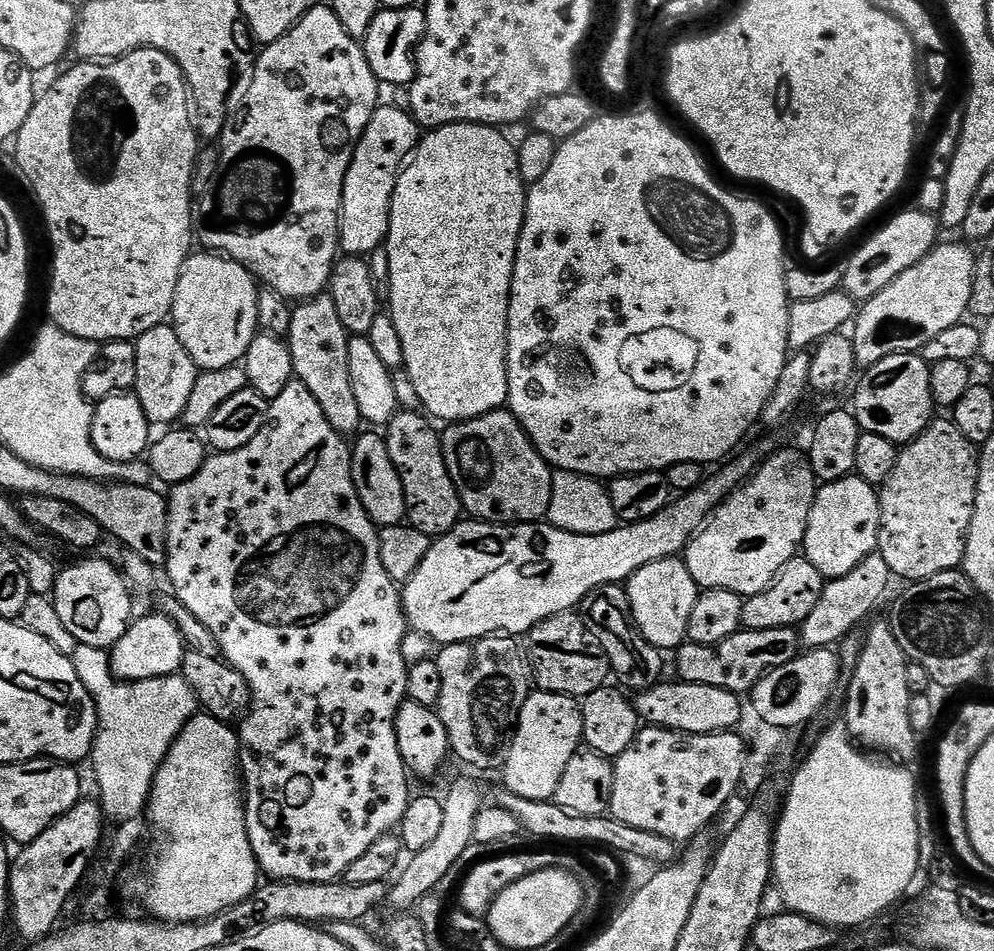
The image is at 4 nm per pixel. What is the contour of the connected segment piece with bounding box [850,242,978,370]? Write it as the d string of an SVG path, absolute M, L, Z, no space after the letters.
M937 243L922 262L910 266L906 274L898 274L874 298L863 301L850 332L856 363L861 369L869 369L891 355L919 353L927 340L942 334L942 330L950 330L950 326L969 315L978 256L968 249L971 247L967 243L959 243Z

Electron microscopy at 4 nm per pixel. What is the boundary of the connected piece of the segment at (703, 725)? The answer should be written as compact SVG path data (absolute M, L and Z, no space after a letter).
M661 682L643 689L635 697L636 712L645 725L668 728L671 732L686 732L690 736L710 736L713 732L730 732L744 716L741 697L730 690L718 690L718 686L698 686L675 682Z

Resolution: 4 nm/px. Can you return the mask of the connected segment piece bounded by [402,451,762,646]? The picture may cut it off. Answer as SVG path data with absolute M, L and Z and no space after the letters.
M741 451L735 458L729 459L723 466L717 467L715 469L717 472L713 476L711 473L694 490L677 495L661 512L654 514L648 520L634 522L633 524L620 524L617 528L610 530L606 534L574 534L561 528L555 528L551 522L537 522L535 524L490 524L472 518L467 521L469 524L467 522L457 524L445 536L437 536L433 539L426 558L422 558L422 566L418 566L418 570L414 570L414 574L409 580L403 581L402 599L404 601L404 617L408 619L409 629L413 632L426 634L426 638L430 638L440 646L445 644L464 644L468 640L480 640L483 636L494 636L500 633L517 634L516 632L520 632L520 634L527 634L531 628L538 626L538 622L542 622L554 614L562 614L563 612L579 609L583 605L586 594L590 594L590 590L598 590L598 586L606 586L607 584L623 585L635 572L642 570L642 566L650 566L650 562L658 562L671 556L679 557L684 549L687 548L688 543L692 541L692 537L708 523L712 513L715 512L719 504L730 493L736 491L760 467L762 456L759 456L756 452L743 452Z

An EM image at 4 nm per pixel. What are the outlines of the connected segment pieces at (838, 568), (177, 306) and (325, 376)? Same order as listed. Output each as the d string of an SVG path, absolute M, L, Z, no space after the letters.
M858 475L843 476L829 484L821 483L816 489L816 497L810 510L806 526L802 555L813 564L828 580L837 580L842 574L850 574L862 558L873 555L880 542L880 498L877 489Z
M211 250L198 252L189 255L178 278L170 323L197 369L209 372L243 361L258 334L260 292L256 277L238 261Z
M321 294L297 303L292 309L292 321L286 339L294 358L295 379L303 382L306 390L314 394L330 426L334 426L334 430L341 434L359 433L362 421L358 402L354 399L354 386L350 386L350 334L346 326L342 326L342 318L338 318L331 295Z

